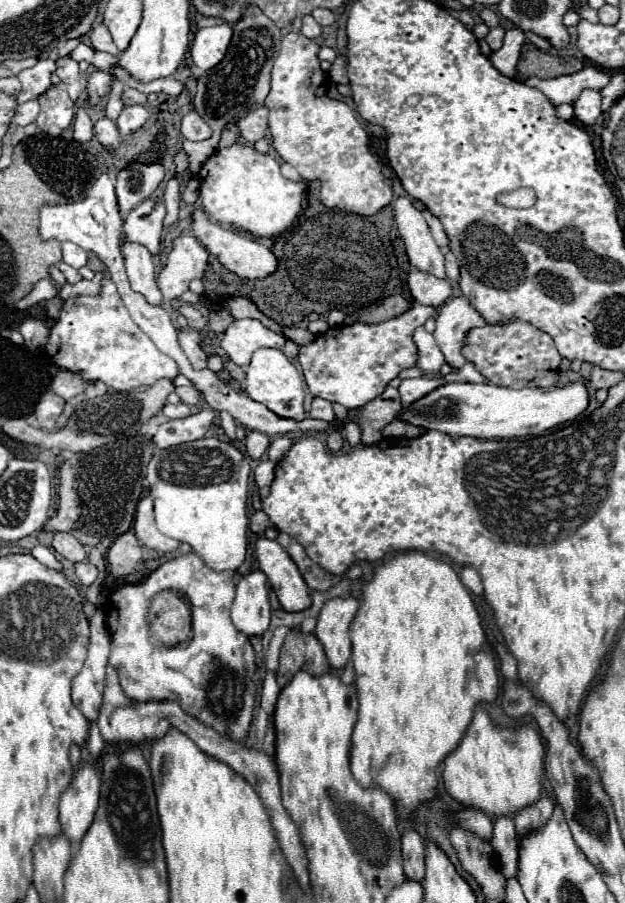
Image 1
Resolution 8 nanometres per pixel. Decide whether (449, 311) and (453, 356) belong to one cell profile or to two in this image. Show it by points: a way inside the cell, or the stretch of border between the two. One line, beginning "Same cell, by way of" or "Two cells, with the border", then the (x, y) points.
Same cell, by way of (448, 333)

